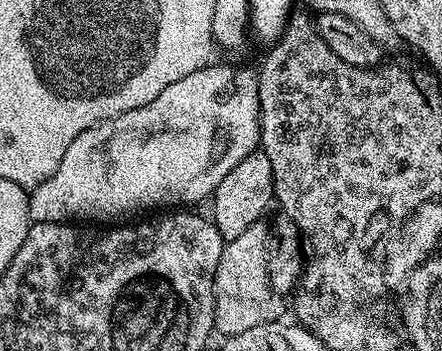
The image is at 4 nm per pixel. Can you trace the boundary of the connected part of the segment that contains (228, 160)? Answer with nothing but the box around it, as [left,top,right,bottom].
[28,63,260,224]

